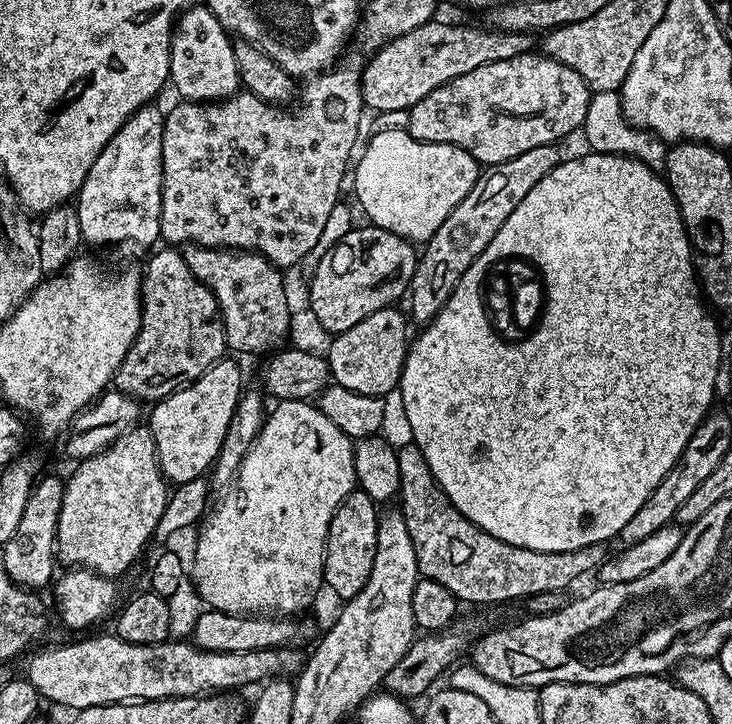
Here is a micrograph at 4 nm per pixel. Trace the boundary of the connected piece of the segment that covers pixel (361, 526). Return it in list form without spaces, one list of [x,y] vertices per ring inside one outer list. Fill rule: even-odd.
[[[354,490],[334,510],[328,527],[328,541],[324,544],[324,584],[340,596],[341,601],[354,598],[370,578],[370,566],[374,566],[374,554],[378,542],[378,522],[381,513],[370,494]]]

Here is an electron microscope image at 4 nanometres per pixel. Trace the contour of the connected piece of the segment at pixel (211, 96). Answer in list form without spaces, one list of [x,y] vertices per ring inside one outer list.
[[[196,2],[191,8],[185,8],[172,34],[168,71],[171,87],[176,87],[188,102],[215,102],[236,95],[241,82],[236,72],[232,42],[233,37],[222,26],[222,22],[218,22],[218,18],[214,18],[212,11],[203,3]]]

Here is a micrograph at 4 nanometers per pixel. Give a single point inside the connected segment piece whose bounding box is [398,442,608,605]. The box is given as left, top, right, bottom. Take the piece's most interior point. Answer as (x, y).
(477, 568)

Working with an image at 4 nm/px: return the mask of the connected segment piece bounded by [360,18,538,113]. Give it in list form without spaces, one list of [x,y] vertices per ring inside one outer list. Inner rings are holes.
[[[433,18],[428,23],[418,26],[416,32],[402,34],[392,43],[385,44],[365,63],[360,89],[364,95],[365,105],[373,113],[410,110],[418,102],[422,102],[422,98],[426,98],[430,90],[438,90],[438,86],[462,74],[470,74],[470,70],[478,70],[478,66],[486,66],[490,62],[506,62],[506,58],[514,58],[521,56],[523,52],[533,51],[538,44],[537,37],[531,32],[503,32],[487,26],[471,28],[468,24],[439,24],[438,21],[439,19]]]

